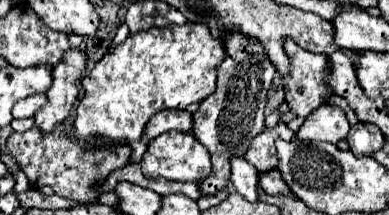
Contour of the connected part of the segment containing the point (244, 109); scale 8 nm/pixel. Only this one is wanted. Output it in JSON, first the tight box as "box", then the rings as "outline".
{"box":[193,34,277,196],"outline":[[[225,34],[223,40],[227,56],[217,68],[217,90],[205,98],[205,102],[201,102],[199,110],[193,114],[193,136],[211,154],[211,174],[205,178],[205,182],[201,182],[201,192],[205,196],[215,194],[229,184],[231,156],[243,156],[249,142],[263,132],[267,90],[277,74],[277,68],[273,62],[269,62],[269,56],[257,38],[245,38],[245,34]]]}

